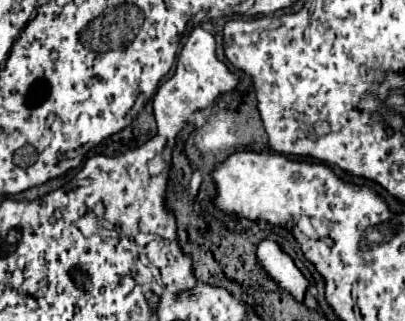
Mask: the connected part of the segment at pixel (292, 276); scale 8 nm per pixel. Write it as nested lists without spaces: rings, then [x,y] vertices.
[[[262,240],[258,246],[258,260],[266,268],[266,272],[282,286],[286,288],[296,300],[304,298],[308,280],[302,276],[302,272],[294,266],[292,258],[280,250],[276,242]]]

